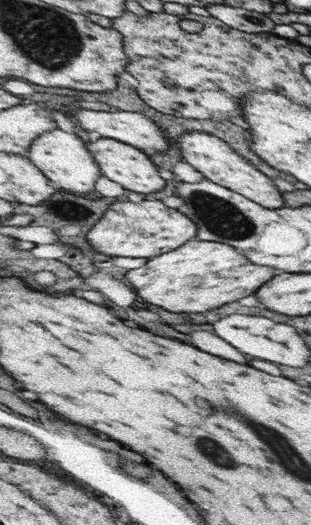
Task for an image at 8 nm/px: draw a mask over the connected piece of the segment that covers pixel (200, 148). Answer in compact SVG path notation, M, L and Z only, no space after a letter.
M188 132L179 135L177 150L181 153L182 161L187 162L197 173L201 173L205 179L219 183L228 190L238 192L245 198L252 199L261 206L267 208L283 207L284 195L271 178L267 178L263 172L259 172L256 166L251 165L238 153L229 148L229 143L209 133Z

